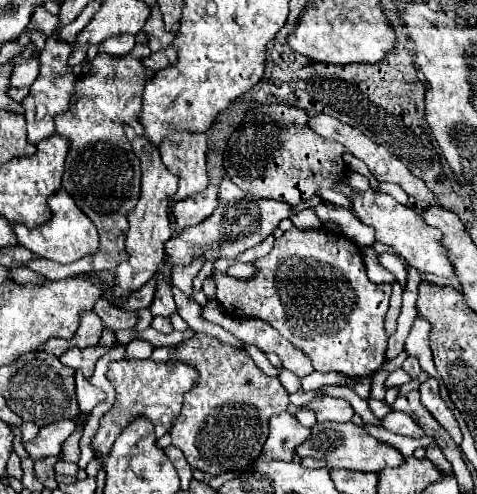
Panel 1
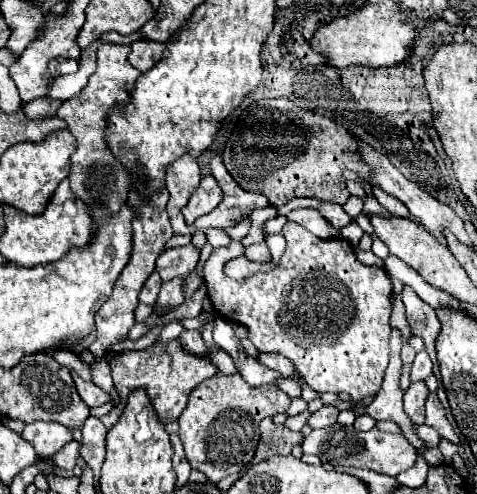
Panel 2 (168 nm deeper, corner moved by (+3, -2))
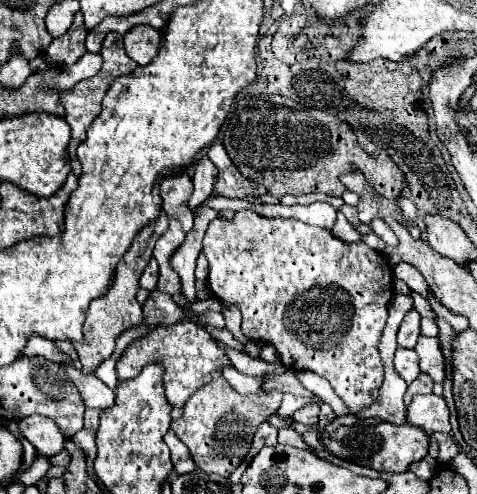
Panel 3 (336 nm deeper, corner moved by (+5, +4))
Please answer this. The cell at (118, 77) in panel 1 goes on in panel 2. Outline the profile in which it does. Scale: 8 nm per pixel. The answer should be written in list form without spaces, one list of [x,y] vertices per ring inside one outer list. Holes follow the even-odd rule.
[[[100,44],[98,48],[98,68],[90,76],[84,90],[64,100],[58,108],[56,116],[66,120],[68,130],[78,142],[76,152],[72,154],[72,168],[70,168],[70,186],[78,198],[82,198],[88,206],[92,204],[104,204],[110,208],[110,212],[118,212],[120,206],[128,198],[128,184],[130,176],[120,164],[120,160],[110,152],[104,136],[106,136],[106,116],[110,114],[114,104],[122,104],[130,98],[130,92],[134,88],[136,78],[142,74],[128,62],[130,46],[118,46],[118,44]]]

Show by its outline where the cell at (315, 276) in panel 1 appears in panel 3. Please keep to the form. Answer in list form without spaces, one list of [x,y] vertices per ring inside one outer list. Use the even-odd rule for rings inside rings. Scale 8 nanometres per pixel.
[[[236,212],[232,220],[216,218],[216,220],[212,220],[208,224],[208,230],[204,234],[202,254],[210,262],[208,286],[210,286],[212,294],[214,294],[214,298],[218,298],[224,304],[234,304],[234,306],[240,308],[240,312],[242,312],[242,332],[244,332],[244,336],[250,342],[272,344],[276,348],[276,352],[280,354],[282,364],[288,370],[294,370],[294,372],[298,372],[298,370],[312,370],[312,372],[320,374],[322,378],[326,378],[332,384],[334,392],[346,402],[350,414],[356,414],[358,410],[364,410],[364,408],[368,408],[372,404],[370,390],[372,388],[380,388],[380,382],[384,378],[384,364],[382,364],[382,358],[380,358],[380,352],[378,352],[378,344],[380,344],[380,338],[382,338],[382,332],[384,332],[384,324],[386,324],[386,318],[388,318],[388,306],[390,306],[390,300],[394,296],[392,268],[390,268],[388,260],[380,252],[368,248],[364,242],[354,242],[354,244],[342,242],[330,230],[324,230],[324,228],[318,228],[318,226],[310,226],[310,224],[300,222],[300,220],[292,220],[292,218],[264,218],[260,214],[254,214],[254,212]]]

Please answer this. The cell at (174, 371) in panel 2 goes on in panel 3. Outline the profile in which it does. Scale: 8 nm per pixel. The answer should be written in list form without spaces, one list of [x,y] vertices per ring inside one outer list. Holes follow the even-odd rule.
[[[178,322],[172,326],[156,326],[146,336],[134,340],[116,364],[118,380],[126,380],[130,376],[138,376],[146,364],[160,364],[164,368],[164,390],[170,406],[182,408],[192,392],[200,386],[214,380],[214,376],[222,374],[224,368],[224,352],[216,346],[214,338],[194,322]]]

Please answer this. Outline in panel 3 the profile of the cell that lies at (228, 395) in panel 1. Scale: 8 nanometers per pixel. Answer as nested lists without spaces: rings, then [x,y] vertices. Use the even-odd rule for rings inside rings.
[[[218,376],[186,400],[182,418],[172,420],[172,430],[188,446],[198,468],[208,474],[228,478],[250,450],[256,428],[278,410],[280,402],[282,392],[278,390],[260,390],[256,394],[242,396],[224,378]]]

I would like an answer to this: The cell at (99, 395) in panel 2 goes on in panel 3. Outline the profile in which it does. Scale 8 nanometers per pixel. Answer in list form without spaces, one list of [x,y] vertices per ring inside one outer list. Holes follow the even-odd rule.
[[[66,366],[66,372],[70,376],[70,380],[74,382],[74,386],[78,388],[86,408],[98,408],[98,410],[106,410],[114,406],[114,392],[102,382],[98,380],[94,374],[82,374],[80,370]]]

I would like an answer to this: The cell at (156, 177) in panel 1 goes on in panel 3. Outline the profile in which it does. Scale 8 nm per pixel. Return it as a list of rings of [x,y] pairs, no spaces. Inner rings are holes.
[[[160,212],[160,216],[156,220],[152,220],[148,226],[144,226],[138,232],[130,250],[124,254],[124,258],[116,266],[116,274],[114,274],[114,282],[112,282],[110,290],[90,304],[90,310],[88,310],[88,316],[86,316],[86,322],[84,322],[84,342],[74,342],[78,358],[82,362],[82,372],[90,374],[94,368],[98,368],[98,364],[102,360],[110,358],[110,354],[114,352],[114,340],[122,332],[140,326],[142,306],[136,302],[136,292],[140,288],[138,280],[140,280],[144,268],[148,266],[148,262],[152,258],[154,244],[158,242],[158,238],[164,234],[166,228],[168,228],[168,216],[164,212]]]

